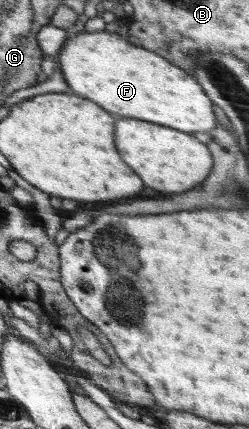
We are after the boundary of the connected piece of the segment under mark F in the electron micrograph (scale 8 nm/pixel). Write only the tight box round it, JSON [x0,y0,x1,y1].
[59,31,216,132]

